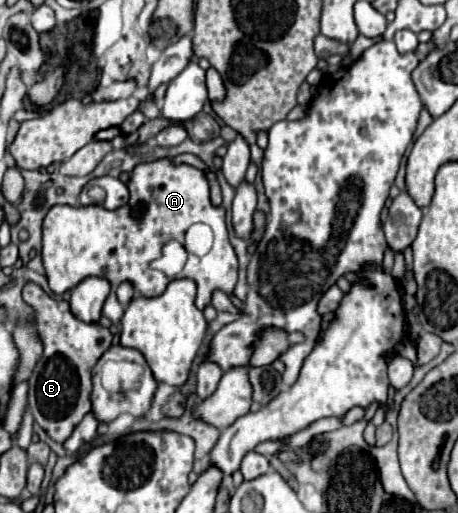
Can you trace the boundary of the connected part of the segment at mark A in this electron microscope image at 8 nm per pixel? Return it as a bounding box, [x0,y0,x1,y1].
[43,158,237,310]

